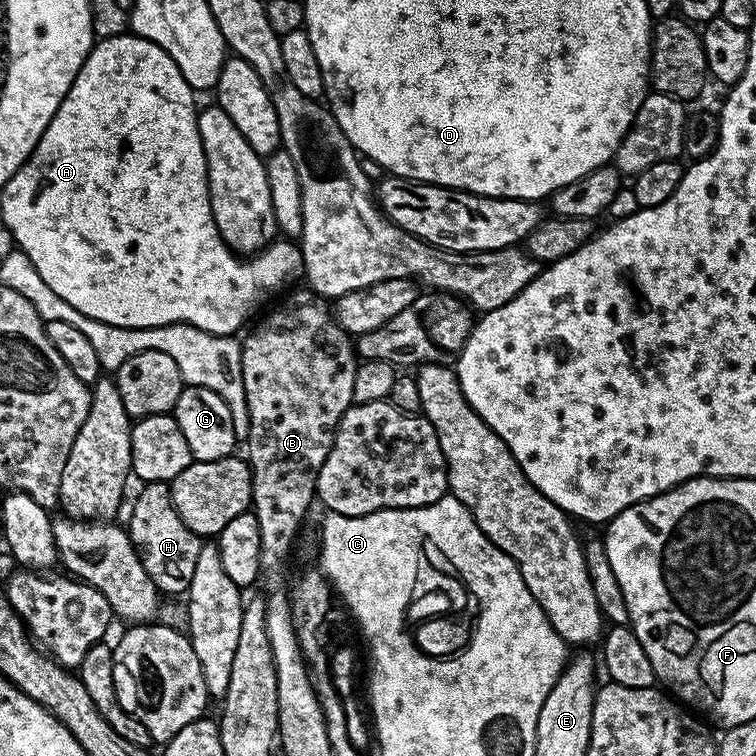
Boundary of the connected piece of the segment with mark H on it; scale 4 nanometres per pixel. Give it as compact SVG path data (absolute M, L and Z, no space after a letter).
M145 483L132 504L132 517L126 523L126 531L144 564L146 574L156 583L161 593L187 593L190 578L194 578L194 566L198 566L201 537L195 536L182 522L172 501L172 489L167 483Z

